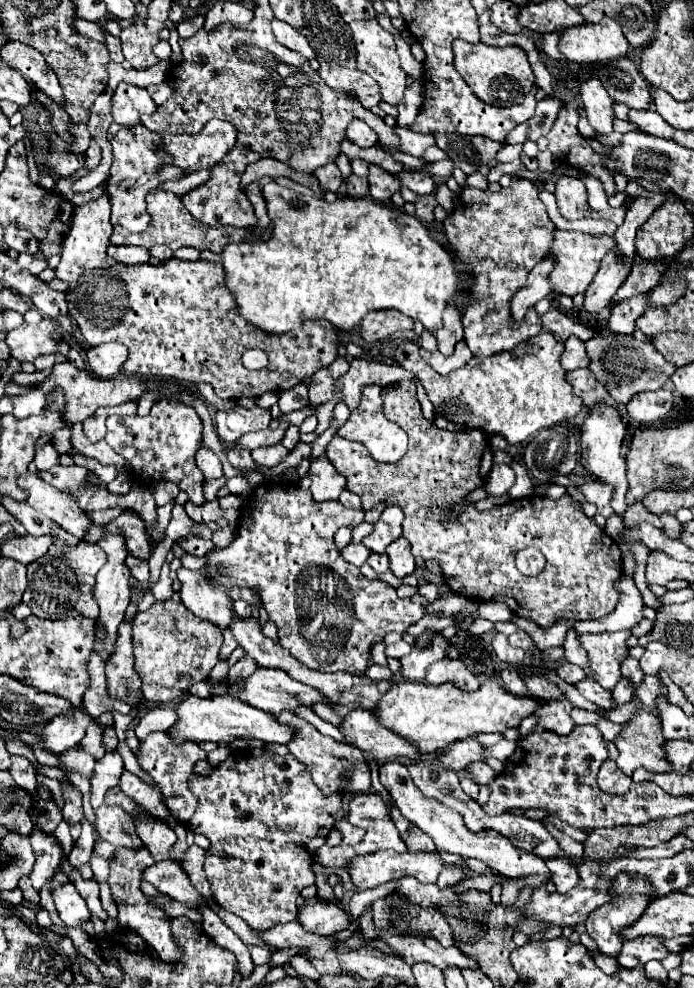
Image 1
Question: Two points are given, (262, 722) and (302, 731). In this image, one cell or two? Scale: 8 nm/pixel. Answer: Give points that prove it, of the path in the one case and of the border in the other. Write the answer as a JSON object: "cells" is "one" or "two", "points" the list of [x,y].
{"cells":"two","points":[[276,716],[277,721],[281,725],[288,725],[289,727],[293,728],[293,738],[286,745]]}

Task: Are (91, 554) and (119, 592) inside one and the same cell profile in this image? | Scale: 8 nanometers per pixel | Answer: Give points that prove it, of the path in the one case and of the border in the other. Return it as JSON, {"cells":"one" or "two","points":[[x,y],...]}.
{"cells":"two","points":[[96,544],[107,554],[107,562],[98,572],[95,583],[94,596],[100,609],[99,618],[96,620]]}

